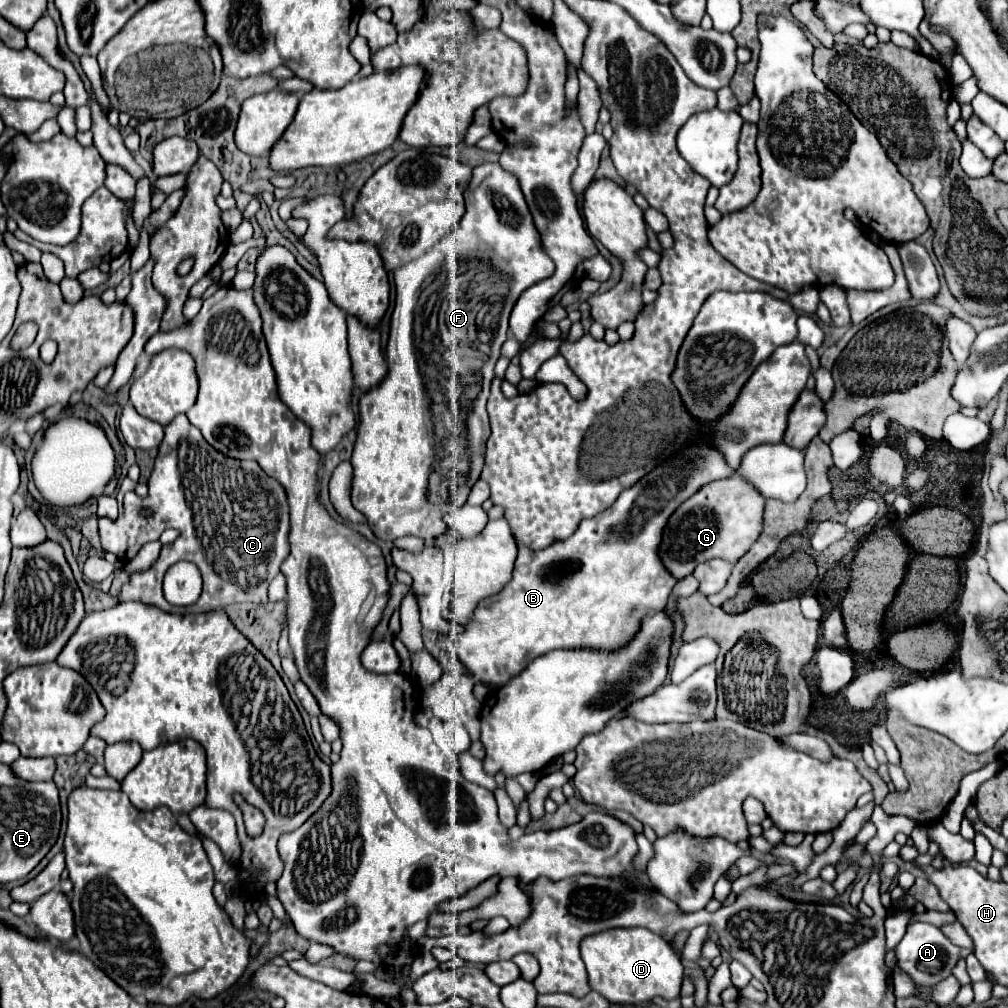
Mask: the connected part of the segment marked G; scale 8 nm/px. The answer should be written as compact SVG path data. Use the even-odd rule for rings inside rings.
M727 477L701 487L669 517L659 545L659 557L675 579L693 573L697 563L725 559L735 563L755 543L763 529L765 499L741 477Z

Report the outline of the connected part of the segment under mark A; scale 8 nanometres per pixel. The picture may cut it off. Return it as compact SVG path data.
M915 921L907 927L905 937L901 939L901 943L897 945L897 959L899 959L899 967L911 975L911 979L917 985L933 985L945 977L951 975L953 967L959 963L961 957L967 957L969 951L963 947L953 945L945 933L933 925L933 923L923 923L923 921Z

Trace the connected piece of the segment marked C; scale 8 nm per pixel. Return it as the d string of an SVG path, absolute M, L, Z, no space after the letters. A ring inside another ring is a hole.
M177 415L167 427L165 427L165 437L159 445L159 455L155 459L153 473L147 481L149 495L147 495L147 509L159 517L159 525L175 525L179 529L179 537L171 545L163 545L161 557L155 561L155 565L141 573L133 575L129 585L123 587L119 599L121 601L141 601L145 605L159 607L161 611L167 613L177 613L177 615L187 615L187 613L207 613L221 609L229 603L237 601L253 601L253 603L265 603L267 601L267 587L271 579L279 573L281 563L285 561L289 553L287 537L289 537L289 505L287 505L287 495L283 485L275 481L271 475L267 475L259 463L255 461L235 461L233 457L227 457L219 453L215 447L211 447L201 431L189 423L185 415ZM177 561L193 561L201 575L203 575L203 593L197 603L177 607L171 605L163 599L161 583L165 569L171 567Z

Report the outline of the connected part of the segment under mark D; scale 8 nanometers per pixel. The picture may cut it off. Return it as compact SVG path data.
M645 927L609 929L597 935L589 935L581 941L581 957L587 965L589 987L601 993L609 1003L643 1005L655 997L679 997L683 983L681 957L663 937Z

